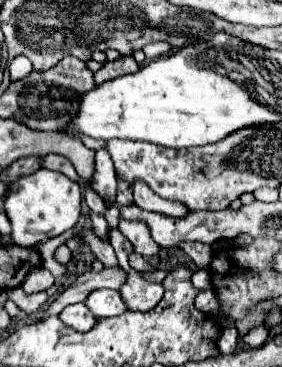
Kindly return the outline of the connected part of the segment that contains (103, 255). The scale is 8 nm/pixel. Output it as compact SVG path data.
M86 230L86 232L82 232L80 238L82 238L82 242L92 250L92 254L94 254L94 256L104 264L104 266L112 268L112 266L118 264L118 262L116 262L114 248L110 246L110 242L98 238L98 236L94 234L94 230Z

